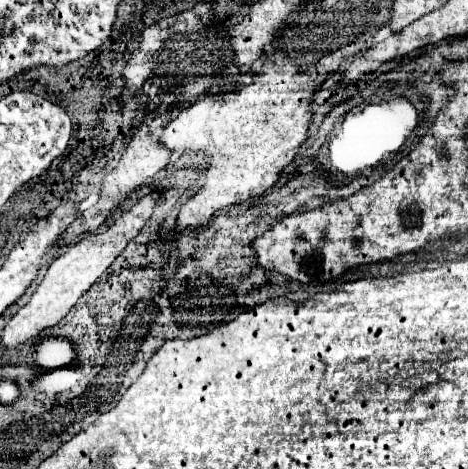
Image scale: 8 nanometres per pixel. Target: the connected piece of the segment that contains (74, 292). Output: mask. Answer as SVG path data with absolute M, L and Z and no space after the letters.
M153 192L153 196L141 198L129 212L125 212L121 218L117 218L107 232L101 234L87 234L87 238L79 240L75 246L71 246L65 254L61 254L47 270L43 282L37 286L35 294L31 296L29 304L25 304L5 326L3 330L3 348L19 348L23 342L35 338L45 328L55 326L75 304L77 300L99 280L99 276L113 264L113 260L125 250L125 246L143 230L147 220L153 216L153 208L159 194Z

